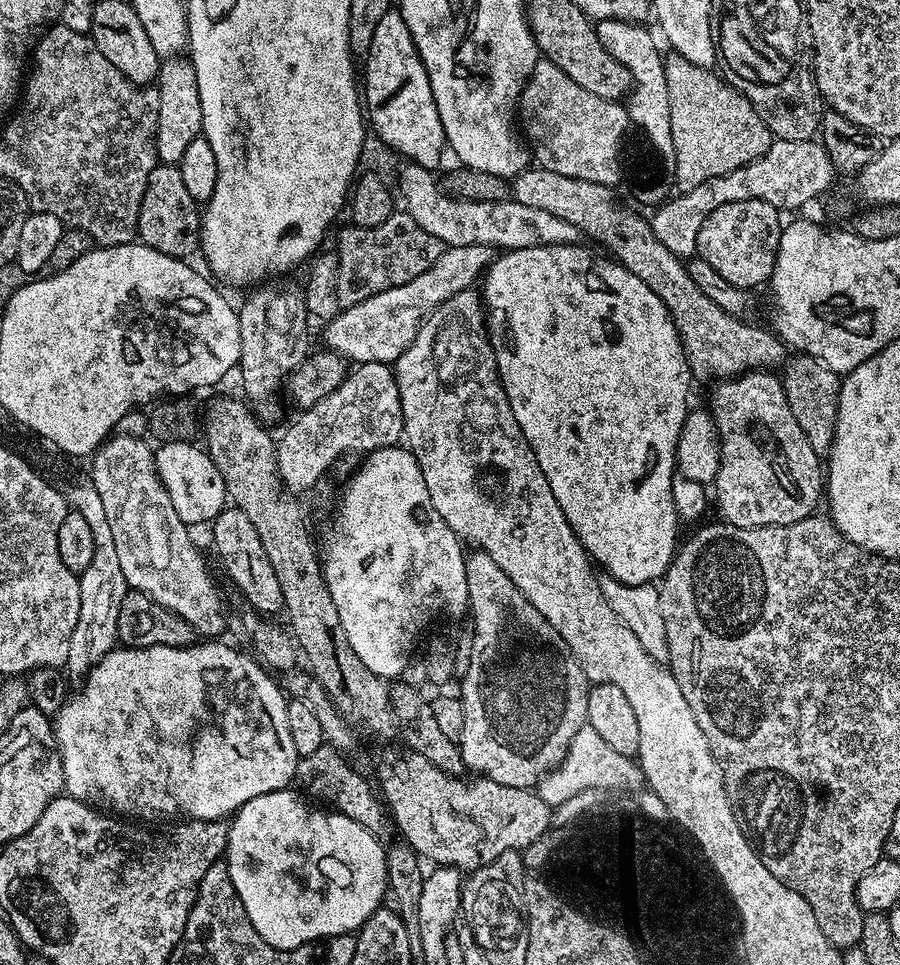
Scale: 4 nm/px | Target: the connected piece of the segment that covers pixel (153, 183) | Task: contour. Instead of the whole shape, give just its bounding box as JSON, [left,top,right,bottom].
[136,163,201,258]

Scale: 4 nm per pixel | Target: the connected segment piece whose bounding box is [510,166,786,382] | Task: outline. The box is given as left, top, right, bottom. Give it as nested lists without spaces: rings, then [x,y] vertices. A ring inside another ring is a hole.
[[[529,166],[510,180],[511,199],[522,202],[522,206],[534,206],[534,210],[547,210],[549,214],[578,226],[581,234],[605,244],[621,266],[642,278],[642,282],[662,298],[680,332],[680,340],[688,353],[688,367],[697,381],[723,382],[733,376],[743,376],[749,370],[779,369],[786,360],[786,345],[779,335],[767,327],[744,324],[748,322],[727,316],[722,306],[710,302],[710,298],[694,286],[694,278],[690,278],[685,261],[655,237],[647,219],[643,220],[638,213],[611,200],[612,192],[609,185],[566,178],[566,174],[539,166]]]

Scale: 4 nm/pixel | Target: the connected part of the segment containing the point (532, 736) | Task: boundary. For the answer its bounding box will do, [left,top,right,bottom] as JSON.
[458,551,590,789]

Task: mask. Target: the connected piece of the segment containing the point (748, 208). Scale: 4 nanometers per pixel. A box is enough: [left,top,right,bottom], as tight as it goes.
[697,200,782,290]

